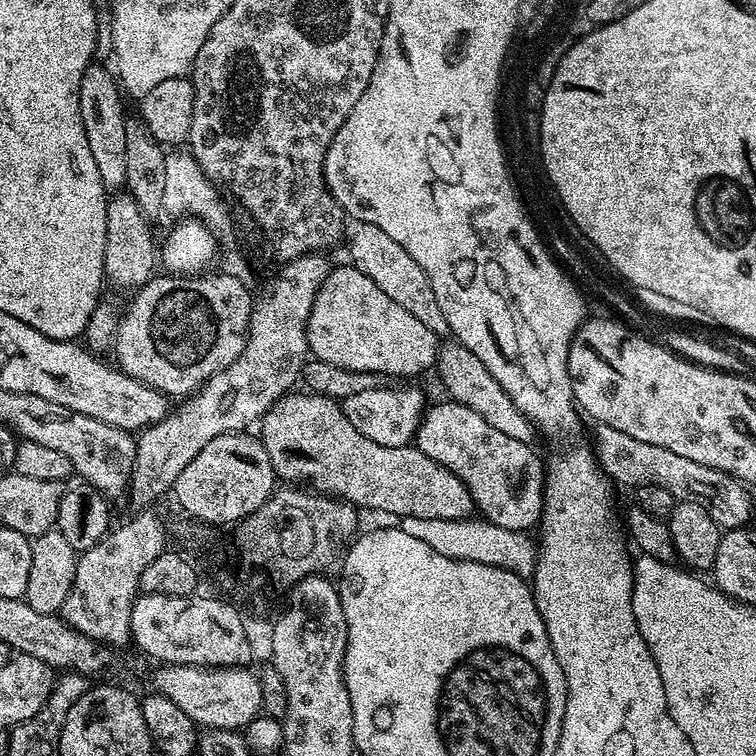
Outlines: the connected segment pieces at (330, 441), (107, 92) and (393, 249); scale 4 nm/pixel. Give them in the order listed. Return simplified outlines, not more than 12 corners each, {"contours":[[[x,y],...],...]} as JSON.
{"contours":[[[335,399],[258,424],[281,481],[395,518],[475,504],[416,445],[378,446]],[[93,62],[80,113],[105,189],[126,185],[125,97]],[[352,222],[351,263],[437,338],[449,335],[422,266],[386,230]]]}

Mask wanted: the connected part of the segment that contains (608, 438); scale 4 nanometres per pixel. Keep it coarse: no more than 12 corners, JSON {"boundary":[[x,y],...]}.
{"boundary":[[622,430],[594,440],[613,482],[662,486],[724,530],[751,521],[753,493],[727,472]]}

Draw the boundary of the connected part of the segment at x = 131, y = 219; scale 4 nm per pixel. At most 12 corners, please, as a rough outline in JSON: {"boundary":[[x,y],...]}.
{"boundary":[[109,195],[104,274],[135,290],[158,268],[149,217]]}

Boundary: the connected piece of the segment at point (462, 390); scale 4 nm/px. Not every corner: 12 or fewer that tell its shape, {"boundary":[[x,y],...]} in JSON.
{"boundary":[[455,340],[436,370],[453,403],[470,406],[494,430],[524,443],[535,425]]}

